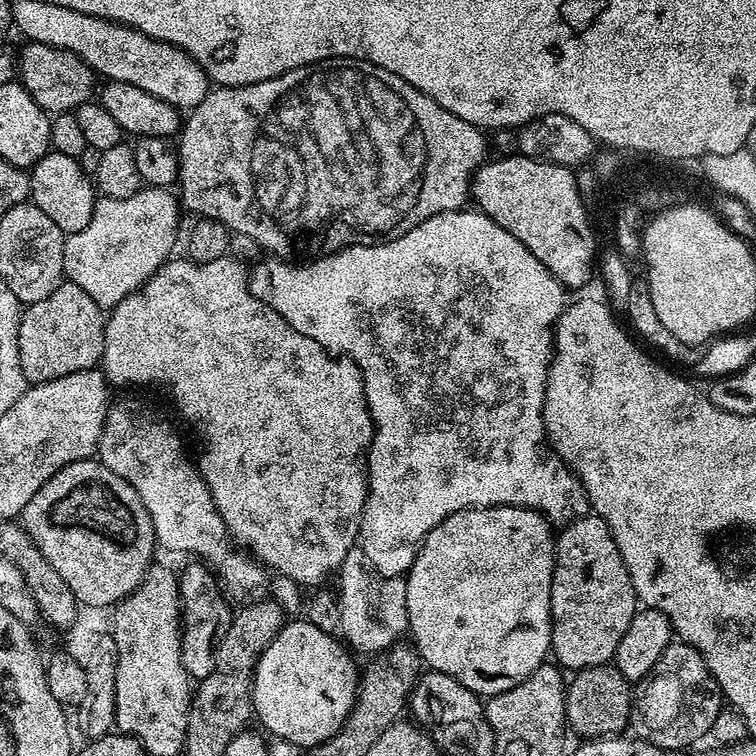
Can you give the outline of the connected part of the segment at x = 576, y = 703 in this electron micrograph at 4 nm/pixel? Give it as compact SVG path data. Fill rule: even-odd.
M611 663L579 669L576 676L567 681L564 701L564 719L580 738L615 736L629 727L632 719L633 685Z

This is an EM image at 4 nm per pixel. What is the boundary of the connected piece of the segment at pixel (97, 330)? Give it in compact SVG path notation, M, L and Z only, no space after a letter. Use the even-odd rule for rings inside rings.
M61 282L49 296L42 298L42 302L27 305L20 313L18 326L18 358L25 381L29 385L41 384L78 370L97 367L104 353L105 319L105 313L96 305L94 298L90 298L82 286L71 282Z

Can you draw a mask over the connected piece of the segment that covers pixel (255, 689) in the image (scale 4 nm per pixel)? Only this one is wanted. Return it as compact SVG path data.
M307 618L285 623L270 646L266 646L252 679L252 710L255 719L260 719L259 727L300 748L315 750L325 744L346 722L356 701L358 664L356 668L351 655L353 653L333 633L318 630Z

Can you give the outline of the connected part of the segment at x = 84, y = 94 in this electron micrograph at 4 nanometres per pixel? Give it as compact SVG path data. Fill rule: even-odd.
M28 42L23 46L25 48L19 49L18 52L18 80L24 85L30 98L38 102L43 112L49 114L75 112L93 99L98 77L89 64L82 62L82 58L78 58L78 54L70 54L70 50L45 44Z

